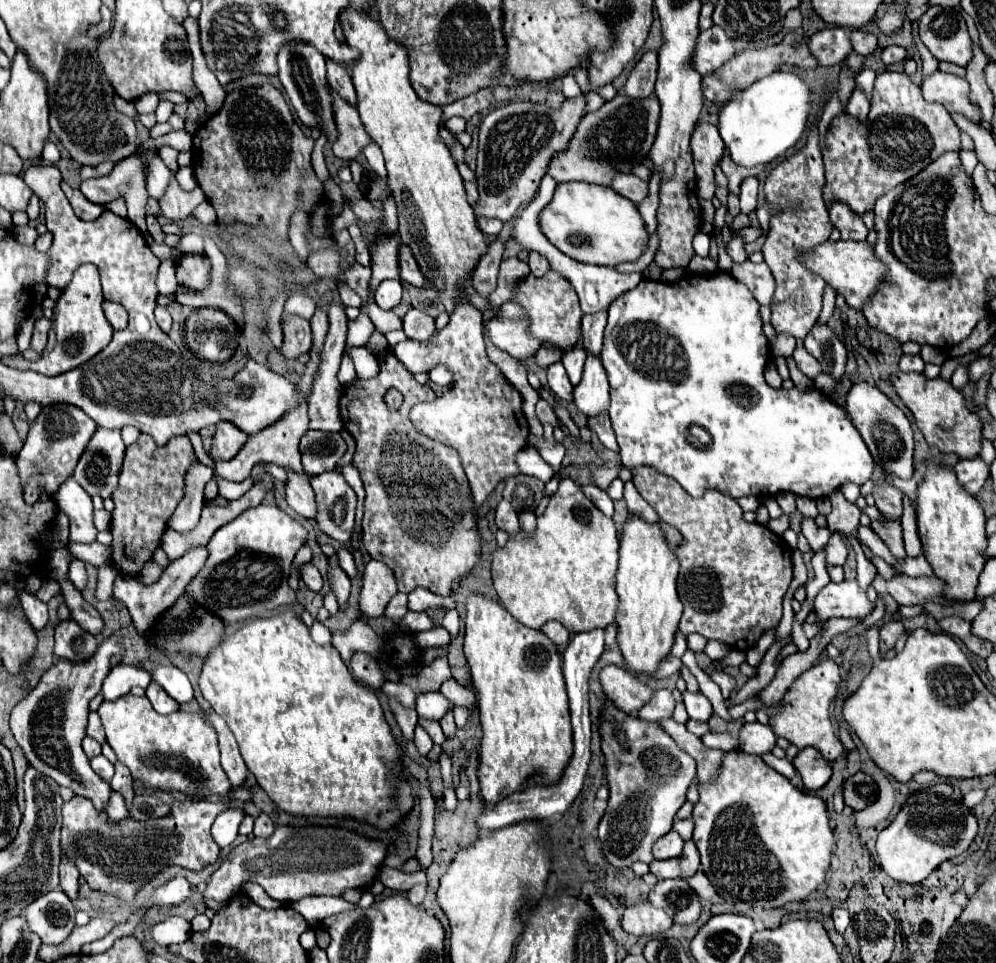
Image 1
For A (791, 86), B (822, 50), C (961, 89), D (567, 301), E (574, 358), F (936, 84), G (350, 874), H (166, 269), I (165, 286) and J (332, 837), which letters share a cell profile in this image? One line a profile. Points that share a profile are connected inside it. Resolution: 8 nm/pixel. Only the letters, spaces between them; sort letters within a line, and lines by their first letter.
A
B
C F
D
E
G J
H I

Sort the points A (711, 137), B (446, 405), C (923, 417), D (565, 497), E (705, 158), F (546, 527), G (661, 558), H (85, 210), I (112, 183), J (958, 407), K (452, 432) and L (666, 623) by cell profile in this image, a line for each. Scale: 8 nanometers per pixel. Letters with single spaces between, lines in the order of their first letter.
A E
B K
C J
D F
G L
H
I

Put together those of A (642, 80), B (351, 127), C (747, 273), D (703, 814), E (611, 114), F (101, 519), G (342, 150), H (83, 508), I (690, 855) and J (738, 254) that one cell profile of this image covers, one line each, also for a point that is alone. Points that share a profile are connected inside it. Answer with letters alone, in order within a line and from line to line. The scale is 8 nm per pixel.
A
B G
C
D
E
F
H
I
J

